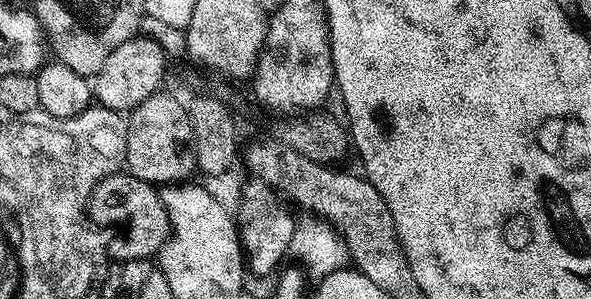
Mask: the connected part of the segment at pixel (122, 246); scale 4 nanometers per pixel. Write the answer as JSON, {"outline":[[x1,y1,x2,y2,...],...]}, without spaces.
{"outline":[[119,171,99,180,86,202,86,216,103,230,114,229,110,241,108,237,108,253,115,262,153,258,162,252,162,246,170,237,170,220,161,192,149,181,136,179,128,171]]}

